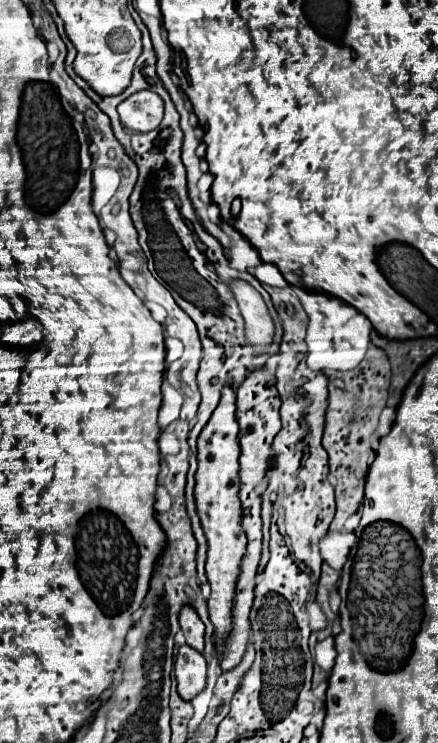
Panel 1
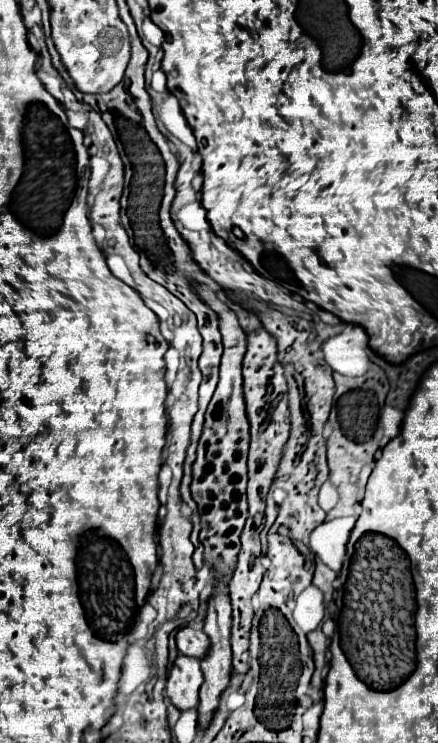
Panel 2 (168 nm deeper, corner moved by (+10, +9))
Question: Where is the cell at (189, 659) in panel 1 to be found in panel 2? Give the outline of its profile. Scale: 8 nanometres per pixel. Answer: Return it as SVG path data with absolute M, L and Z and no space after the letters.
M178 654L174 666L168 672L166 696L178 710L198 706L198 690L202 684L202 670L196 658Z

